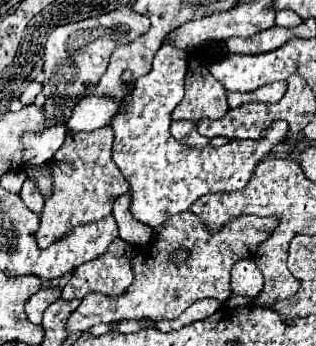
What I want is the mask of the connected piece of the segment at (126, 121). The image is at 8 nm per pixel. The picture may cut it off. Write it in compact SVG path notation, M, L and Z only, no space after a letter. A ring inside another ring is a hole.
M164 44L158 54L154 56L154 64L150 74L140 76L136 80L136 88L134 92L124 100L124 104L120 106L116 118L112 120L112 130L114 130L114 146L112 146L112 160L118 166L118 170L122 172L122 176L130 182L130 194L132 194L132 206L130 212L144 224L156 228L160 226L166 218L186 212L200 196L208 194L208 192L234 192L234 190L242 190L248 184L248 178L252 176L256 164L278 144L284 140L286 132L288 132L288 124L286 122L274 122L274 126L270 126L266 130L266 138L262 140L234 140L226 146L214 148L214 146L206 146L206 148L188 148L180 142L176 142L168 128L170 128L170 114L172 110L180 104L180 100L184 98L184 74L188 70L186 66L186 52L172 46L172 44Z

